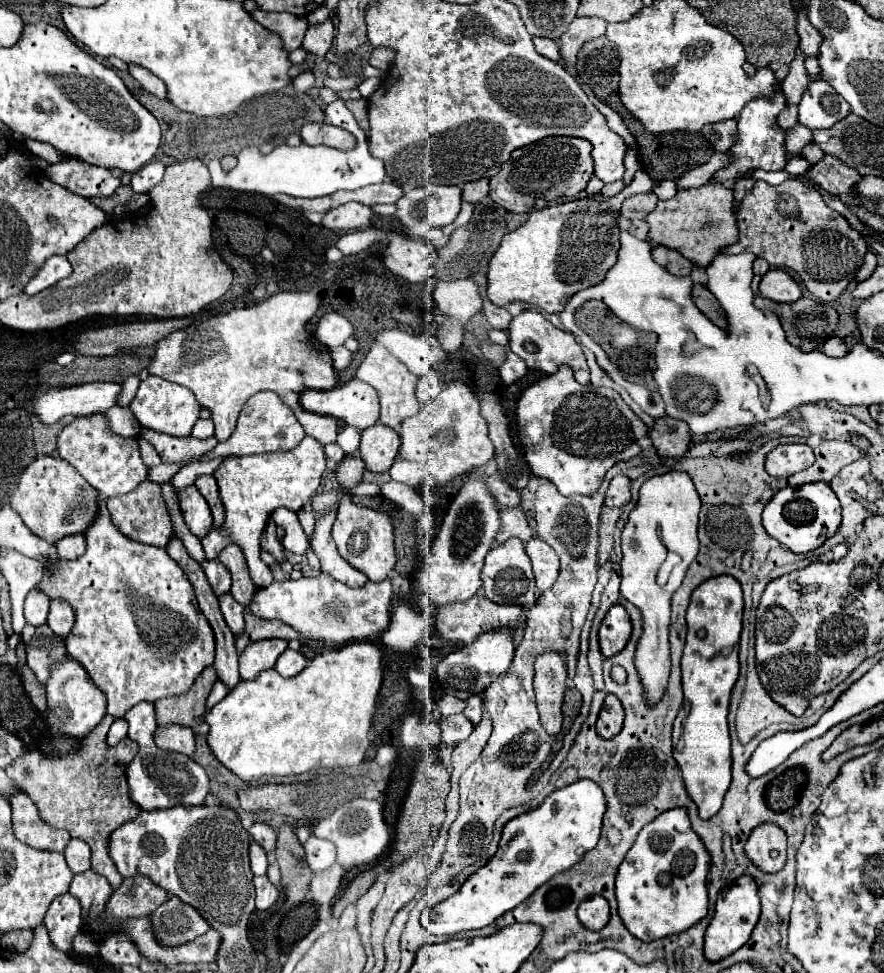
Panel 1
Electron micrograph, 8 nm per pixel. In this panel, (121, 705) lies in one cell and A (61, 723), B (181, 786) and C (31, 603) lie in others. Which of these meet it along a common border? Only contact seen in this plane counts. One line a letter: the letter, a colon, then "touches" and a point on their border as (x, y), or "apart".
A: touches (91, 679)
B: touches (135, 705)
C: touches (44, 594)

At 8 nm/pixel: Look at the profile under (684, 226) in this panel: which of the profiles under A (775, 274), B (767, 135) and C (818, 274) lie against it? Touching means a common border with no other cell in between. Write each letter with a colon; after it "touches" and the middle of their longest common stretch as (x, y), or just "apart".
A: apart
B: touches (719, 182)
C: touches (736, 218)

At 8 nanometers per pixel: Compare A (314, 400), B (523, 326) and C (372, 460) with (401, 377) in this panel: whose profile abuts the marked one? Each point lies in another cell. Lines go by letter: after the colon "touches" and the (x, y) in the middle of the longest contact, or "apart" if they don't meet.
A: touches (375, 390)
B: apart
C: touches (387, 425)

